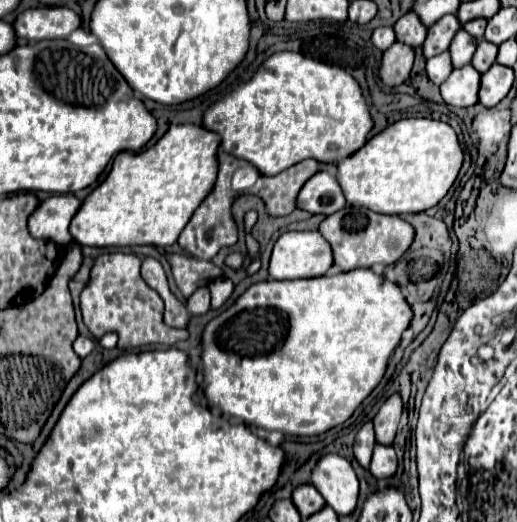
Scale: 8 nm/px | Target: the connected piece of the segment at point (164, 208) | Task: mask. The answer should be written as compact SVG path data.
M176 125L170 127L168 133L150 149L132 153L122 151L114 157L112 171L108 179L102 181L82 203L80 211L70 223L70 235L80 245L92 247L130 247L130 245L154 245L154 247L170 247L178 241L184 225L190 221L192 213L200 207L200 201L214 189L216 173L218 173L218 151L220 137L216 137L210 129L202 125Z

